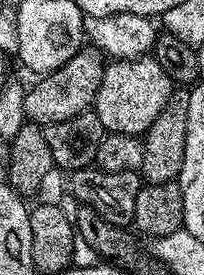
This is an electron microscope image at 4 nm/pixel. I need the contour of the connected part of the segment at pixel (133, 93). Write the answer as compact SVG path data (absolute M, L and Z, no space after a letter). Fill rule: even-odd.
M155 56L136 57L132 61L112 59L105 64L102 83L94 102L94 111L108 133L140 137L148 132L150 123L168 106L174 83L156 62Z

